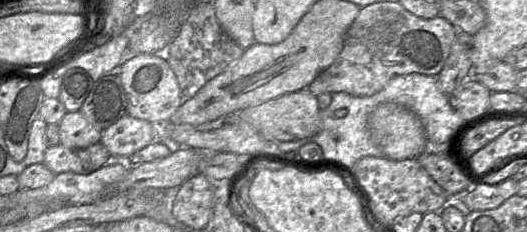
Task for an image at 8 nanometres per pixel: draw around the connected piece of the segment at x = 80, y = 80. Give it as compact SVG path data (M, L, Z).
M81 68L69 70L62 79L59 100L67 112L77 112L88 96L94 80L89 73Z

